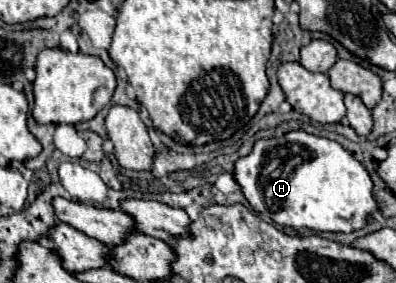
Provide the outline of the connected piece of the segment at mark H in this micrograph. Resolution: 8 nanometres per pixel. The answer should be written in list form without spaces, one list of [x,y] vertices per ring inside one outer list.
[[[302,130],[288,132],[282,138],[258,140],[254,150],[236,162],[234,176],[242,186],[246,200],[258,214],[270,218],[274,224],[290,226],[296,230],[308,228],[314,232],[354,232],[364,228],[368,220],[380,212],[378,200],[372,192],[372,178],[368,170],[354,158],[354,154],[334,140],[312,136]]]

